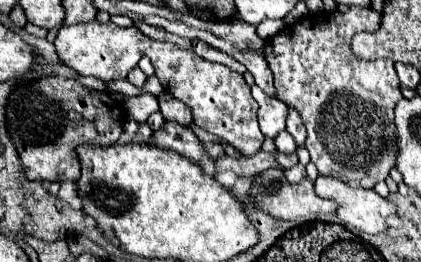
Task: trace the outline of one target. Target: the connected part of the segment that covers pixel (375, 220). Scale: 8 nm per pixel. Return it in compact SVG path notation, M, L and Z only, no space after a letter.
M318 176L314 182L316 194L338 202L338 218L356 226L366 234L384 232L386 218L396 214L396 204L376 194L372 188L352 188L338 178Z

